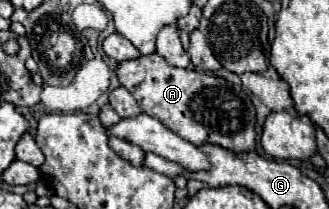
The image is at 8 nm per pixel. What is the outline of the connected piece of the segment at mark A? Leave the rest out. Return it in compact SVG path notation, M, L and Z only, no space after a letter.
M159 54L119 62L115 74L121 86L135 96L143 114L159 118L169 130L195 146L211 142L233 152L255 150L255 108L241 86L199 70L169 66Z

